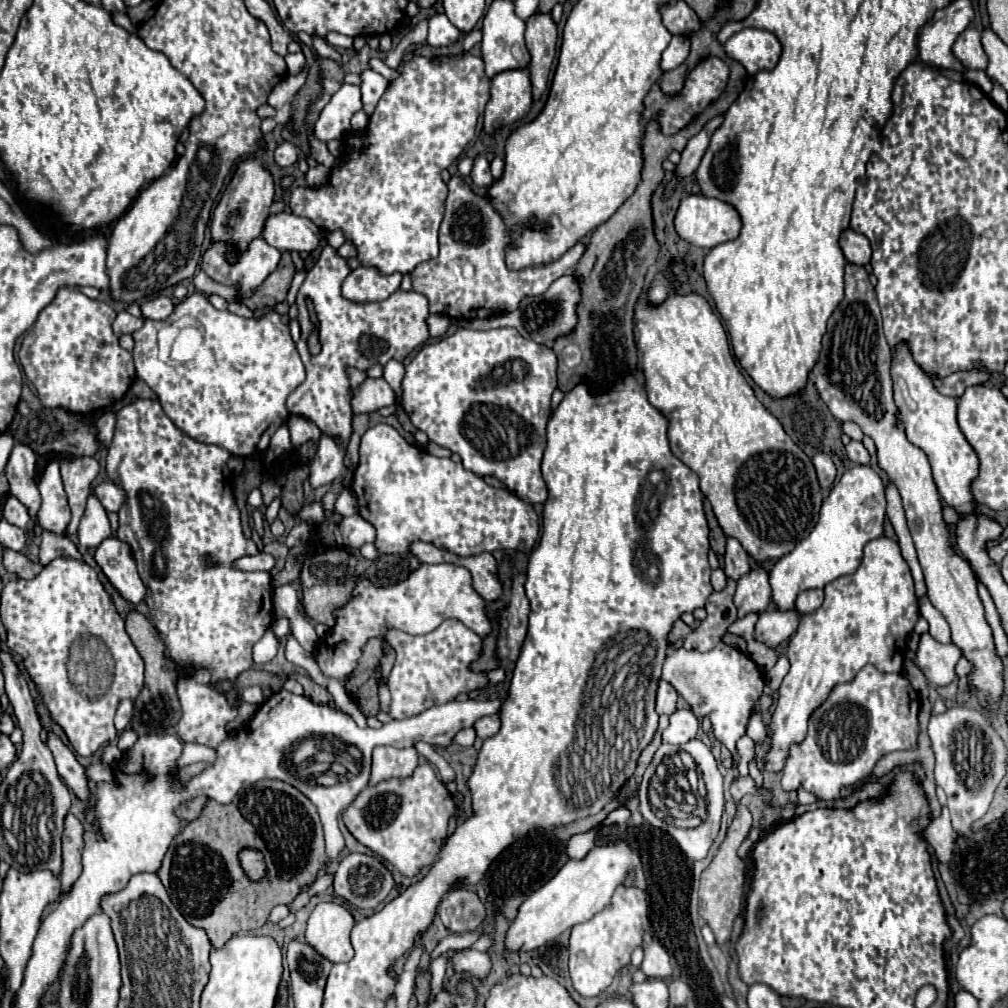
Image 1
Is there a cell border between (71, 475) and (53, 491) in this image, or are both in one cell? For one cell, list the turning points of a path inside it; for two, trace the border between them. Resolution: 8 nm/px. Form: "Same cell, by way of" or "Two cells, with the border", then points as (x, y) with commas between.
Two cells, with the border (60, 458), (61, 479), (72, 513), (65, 534)

